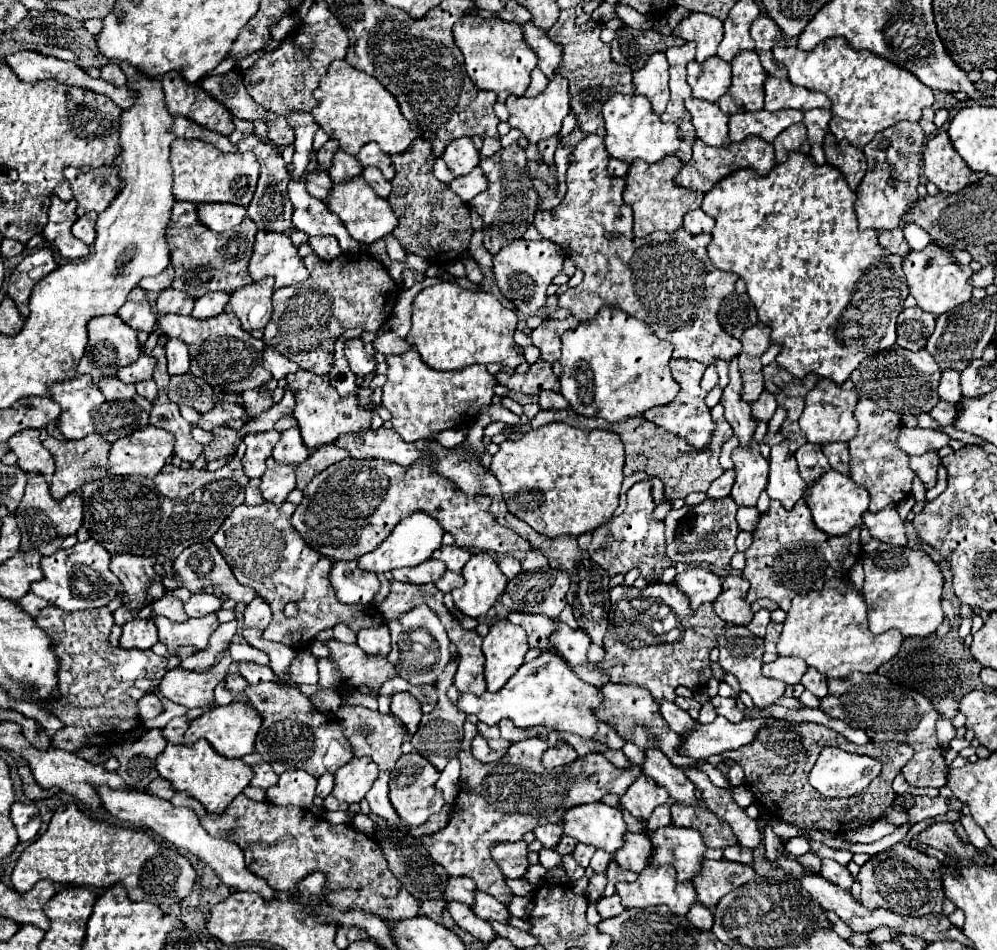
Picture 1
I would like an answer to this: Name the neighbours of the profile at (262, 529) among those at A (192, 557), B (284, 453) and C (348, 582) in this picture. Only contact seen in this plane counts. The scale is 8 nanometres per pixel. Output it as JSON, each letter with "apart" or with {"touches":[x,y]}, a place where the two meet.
{"A":{"touches":[231,568]},"B":"apart","C":{"touches":[335,593]}}

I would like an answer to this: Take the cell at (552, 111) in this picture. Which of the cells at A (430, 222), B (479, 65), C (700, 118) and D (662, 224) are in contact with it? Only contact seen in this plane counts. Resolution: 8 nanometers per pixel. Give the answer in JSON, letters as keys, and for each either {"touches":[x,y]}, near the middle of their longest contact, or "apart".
{"A":"apart","B":{"touches":[516,96]},"C":"apart","D":"apart"}

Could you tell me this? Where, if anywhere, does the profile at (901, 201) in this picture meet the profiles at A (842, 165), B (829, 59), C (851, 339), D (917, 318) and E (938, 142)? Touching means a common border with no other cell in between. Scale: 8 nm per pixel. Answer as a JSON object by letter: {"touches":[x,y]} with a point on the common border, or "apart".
{"A":{"touches":[866,168]},"B":{"touches":[887,127]},"C":{"touches":[856,217]},"D":"apart","E":{"touches":[922,155]}}

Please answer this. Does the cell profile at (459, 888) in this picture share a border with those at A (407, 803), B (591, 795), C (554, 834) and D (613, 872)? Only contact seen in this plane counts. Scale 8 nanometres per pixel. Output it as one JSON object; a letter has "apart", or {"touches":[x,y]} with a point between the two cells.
{"A":"apart","B":{"touches":[466,876]},"C":"apart","D":"apart"}

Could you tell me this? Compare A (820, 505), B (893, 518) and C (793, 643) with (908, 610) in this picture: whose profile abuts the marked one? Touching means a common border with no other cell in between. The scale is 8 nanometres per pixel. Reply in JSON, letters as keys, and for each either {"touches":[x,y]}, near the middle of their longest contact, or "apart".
{"A":"apart","B":{"touches":[894,543]},"C":{"touches":[868,624]}}

